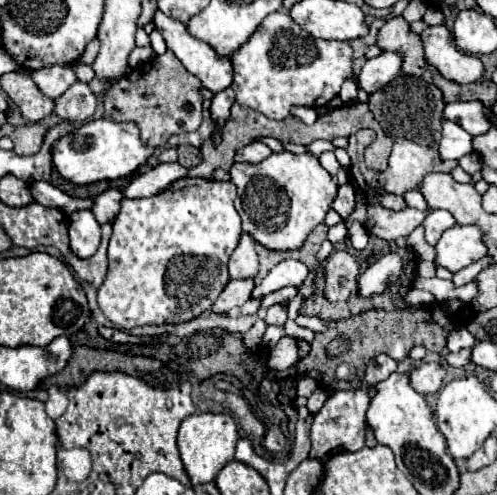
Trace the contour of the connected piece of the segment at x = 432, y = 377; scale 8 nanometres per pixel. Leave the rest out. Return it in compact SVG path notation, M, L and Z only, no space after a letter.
M417 364L411 368L411 374L409 374L409 382L411 386L419 392L419 394L433 394L439 390L441 382L443 382L443 376L445 376L445 368L441 364Z

